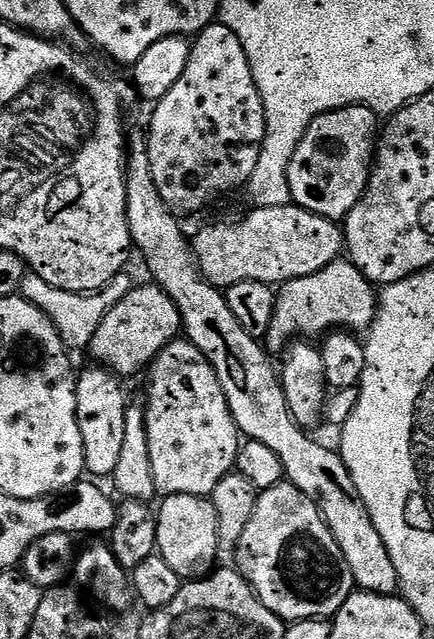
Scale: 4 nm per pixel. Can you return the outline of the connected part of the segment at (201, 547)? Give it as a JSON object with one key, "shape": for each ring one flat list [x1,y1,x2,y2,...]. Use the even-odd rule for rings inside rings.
{"shape":[[169,494,158,506,156,515,156,548,161,558,178,572,182,580,195,580,204,577,217,565,216,554,221,553,218,540,218,512,214,512,214,504,208,498,199,498,189,494]]}

